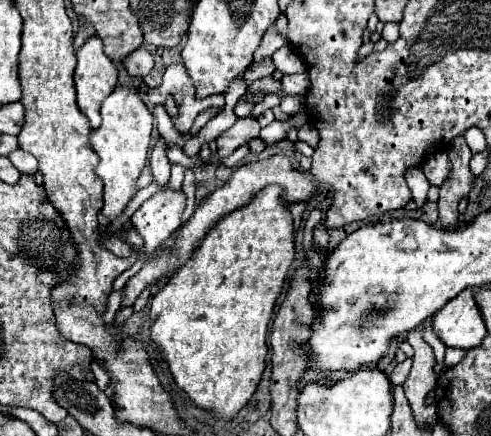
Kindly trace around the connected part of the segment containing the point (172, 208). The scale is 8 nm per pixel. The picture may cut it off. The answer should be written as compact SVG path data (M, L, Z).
M166 188L162 192L156 192L152 198L148 198L134 212L132 224L142 234L142 238L144 238L145 254L131 268L118 276L114 281L113 291L122 289L129 278L142 268L156 248L180 226L184 206L186 206L184 192L182 190L174 192L174 190Z

